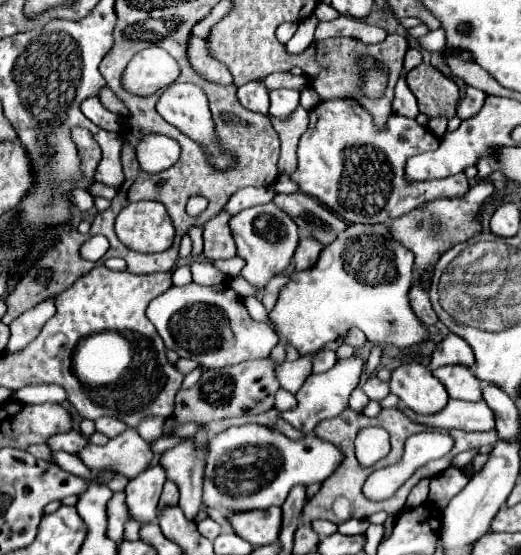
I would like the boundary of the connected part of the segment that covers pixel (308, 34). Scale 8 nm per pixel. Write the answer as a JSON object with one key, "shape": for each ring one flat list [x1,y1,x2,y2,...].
{"shape":[[308,17,306,21,300,23,298,31,294,33,294,37,286,43,286,51,288,55,296,55,296,53,302,53,314,39,314,27,316,27,316,17]]}

